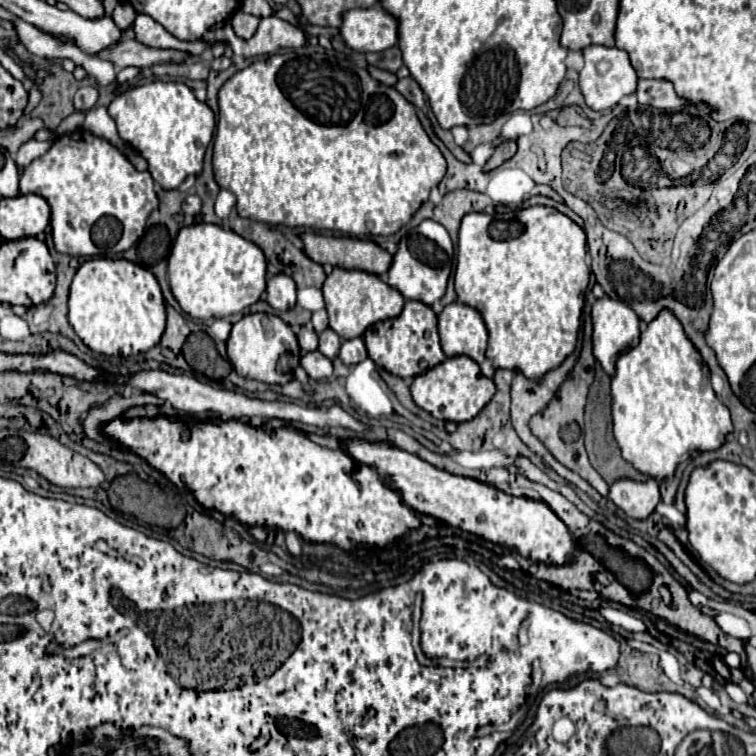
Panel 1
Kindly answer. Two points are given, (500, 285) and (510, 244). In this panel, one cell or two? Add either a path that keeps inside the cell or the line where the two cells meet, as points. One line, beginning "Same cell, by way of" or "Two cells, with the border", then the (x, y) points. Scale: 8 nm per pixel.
Same cell, by way of (510, 281)

